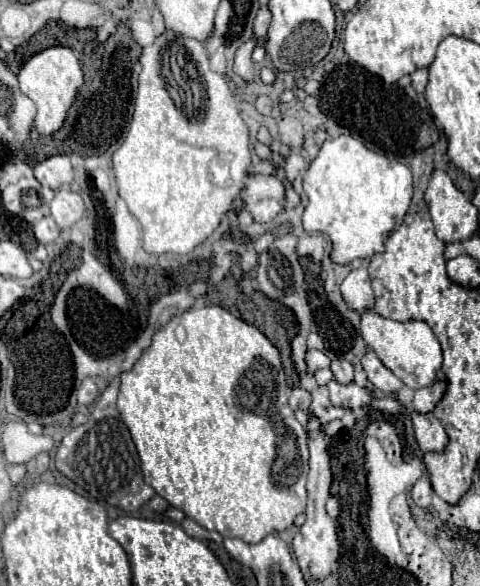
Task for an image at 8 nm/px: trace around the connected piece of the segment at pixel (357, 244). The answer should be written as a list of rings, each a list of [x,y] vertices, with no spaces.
[[[339,136],[323,142],[305,174],[303,188],[309,198],[303,212],[305,230],[327,234],[333,240],[333,262],[351,264],[355,258],[383,252],[383,242],[401,226],[411,204],[413,178],[405,164],[375,154],[353,136]]]

